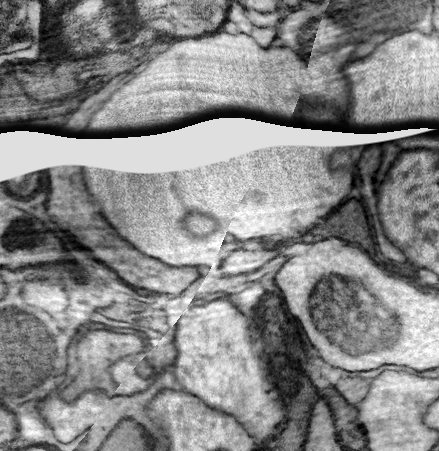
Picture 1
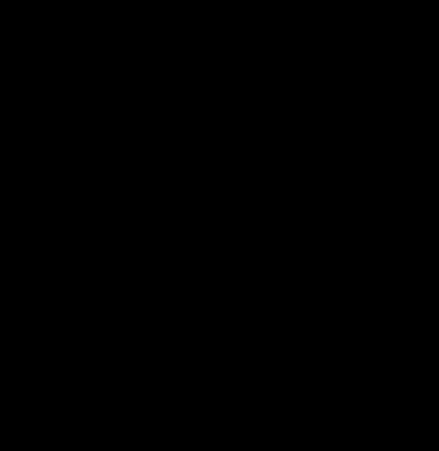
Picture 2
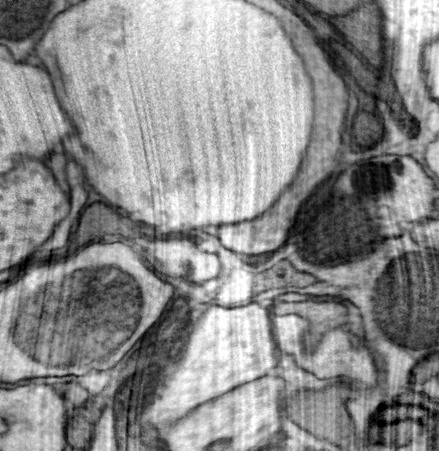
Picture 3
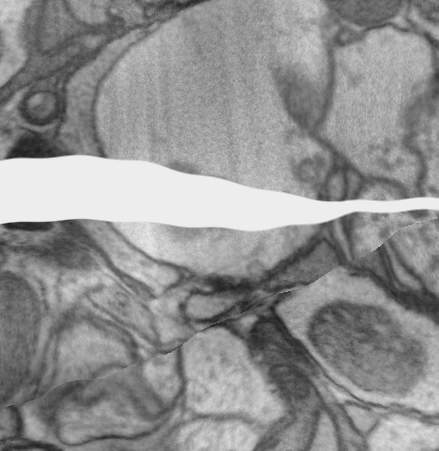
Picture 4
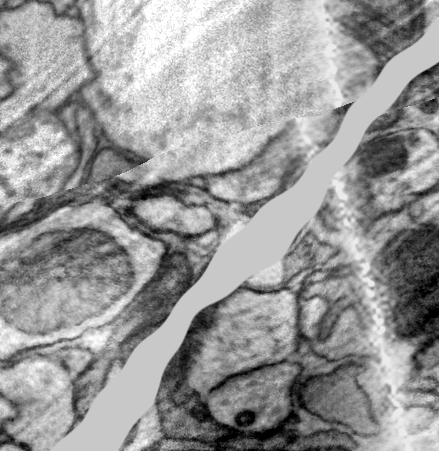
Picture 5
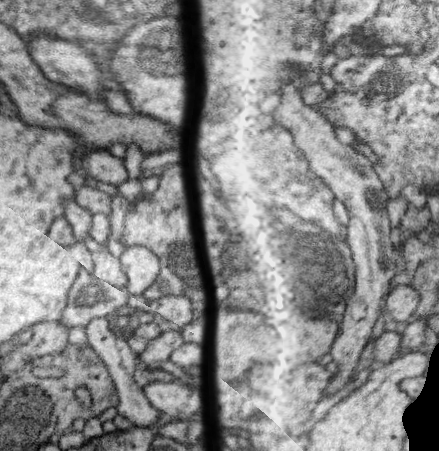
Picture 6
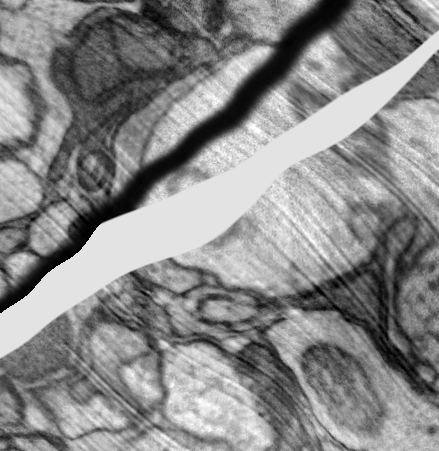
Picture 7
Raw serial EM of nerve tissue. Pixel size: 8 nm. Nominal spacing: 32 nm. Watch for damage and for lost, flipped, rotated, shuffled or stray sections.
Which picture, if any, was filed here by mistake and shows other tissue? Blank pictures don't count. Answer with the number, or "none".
6

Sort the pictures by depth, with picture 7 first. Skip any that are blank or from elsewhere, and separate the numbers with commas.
7, 1, 4, 5, 3

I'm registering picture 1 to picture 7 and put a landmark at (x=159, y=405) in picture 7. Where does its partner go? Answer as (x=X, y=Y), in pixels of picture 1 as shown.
(x=171, y=366)

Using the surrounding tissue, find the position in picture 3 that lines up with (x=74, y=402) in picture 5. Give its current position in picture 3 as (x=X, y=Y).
(x=65, y=431)

